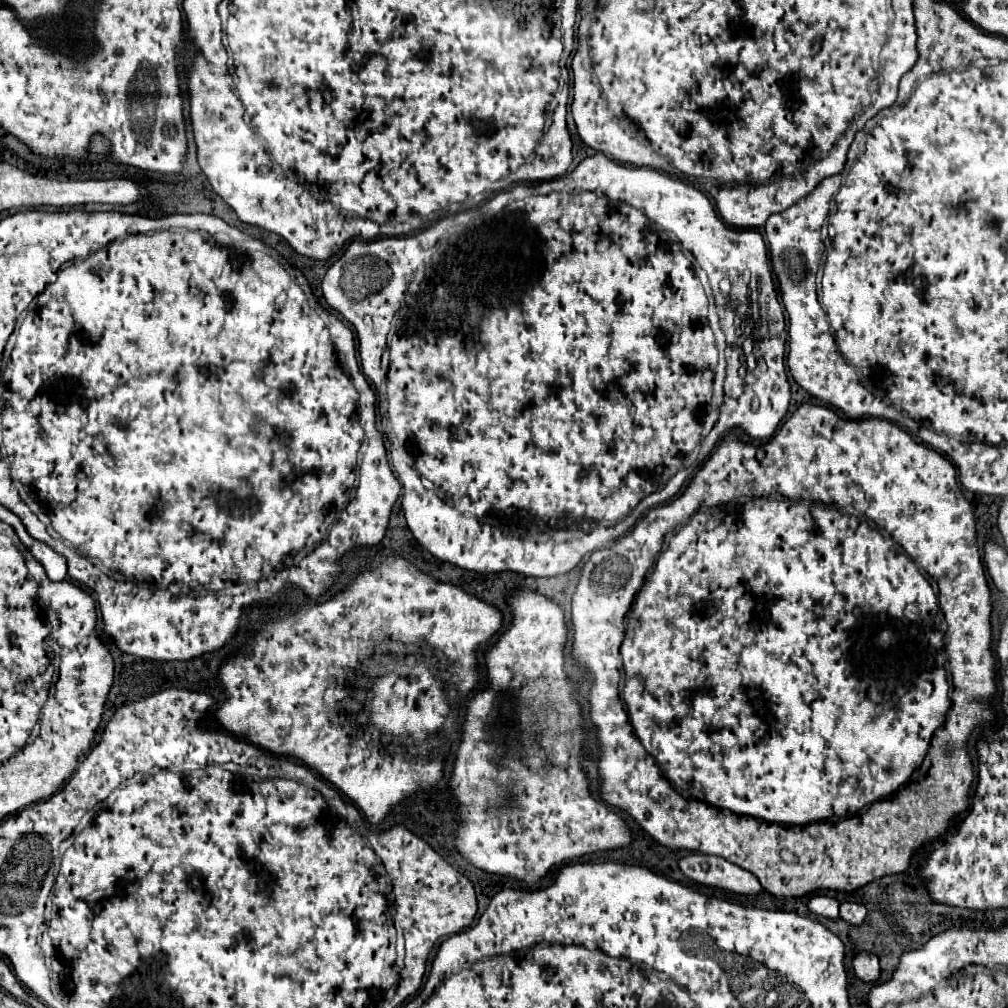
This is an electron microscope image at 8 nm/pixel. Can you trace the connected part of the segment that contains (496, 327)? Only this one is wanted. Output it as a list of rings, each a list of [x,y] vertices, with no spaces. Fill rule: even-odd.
[[[597,153],[597,154],[596,154],[596,155],[594,155],[594,156],[592,156],[592,157],[588,157],[588,158],[586,158],[586,159],[584,159],[584,160],[583,160],[583,161],[582,161],[582,162],[581,162],[581,163],[580,163],[580,164],[579,164],[579,165],[578,165],[578,166],[577,166],[577,168],[576,168],[576,169],[575,169],[575,170],[574,170],[574,171],[573,171],[573,172],[570,172],[570,174],[568,174],[568,176],[564,176],[564,178],[560,178],[560,180],[552,180],[552,182],[546,182],[546,184],[544,184],[544,188],[550,188],[550,190],[554,190],[554,192],[548,192],[548,194],[530,194],[530,196],[528,196],[528,198],[524,198],[524,200],[514,200],[514,202],[510,202],[510,204],[506,204],[506,206],[504,206],[504,208],[503,208],[503,193],[502,193],[502,190],[500,190],[500,192],[496,192],[496,194],[492,194],[492,196],[486,196],[486,200],[482,200],[482,202],[480,202],[480,204],[478,204],[478,206],[474,206],[474,208],[466,208],[466,210],[458,210],[458,212],[444,212],[444,214],[432,214],[432,216],[440,216],[440,218],[432,218],[432,220],[428,220],[428,222],[426,222],[426,224],[424,224],[424,226],[422,226],[422,228],[420,228],[420,230],[416,230],[416,232],[412,232],[412,234],[406,234],[406,236],[378,236],[378,238],[372,238],[372,240],[362,240],[362,238],[350,238],[350,242],[351,242],[351,241],[352,241],[352,240],[353,240],[353,239],[356,239],[356,240],[354,240],[354,242],[352,242],[352,244],[350,244],[350,246],[348,246],[348,248],[346,248],[346,250],[344,250],[344,254],[342,254],[342,256],[340,256],[340,260],[336,260],[336,262],[334,262],[334,264],[332,264],[332,266],[330,266],[330,268],[328,268],[328,272],[326,272],[326,276],[324,276],[324,280],[322,280],[322,290],[324,290],[324,298],[326,298],[326,302],[328,302],[328,304],[330,304],[330,306],[332,306],[332,308],[334,308],[334,310],[336,310],[336,312],[340,312],[340,314],[342,314],[342,316],[344,316],[344,318],[346,318],[346,320],[348,320],[348,322],[350,322],[350,324],[352,324],[352,326],[354,326],[354,330],[356,330],[356,334],[358,334],[358,342],[360,342],[360,346],[358,346],[358,350],[360,350],[360,362],[362,362],[362,372],[364,372],[364,376],[366,376],[366,378],[368,378],[368,380],[370,380],[370,382],[372,382],[372,386],[374,386],[374,390],[376,390],[376,394],[378,394],[378,398],[380,398],[380,400],[386,400],[386,394],[388,394],[388,422],[390,422],[390,430],[392,430],[392,432],[388,432],[388,440],[390,440],[390,462],[392,462],[392,470],[394,470],[394,474],[396,474],[396,478],[398,478],[398,482],[400,482],[400,484],[402,484],[402,508],[404,508],[404,514],[406,514],[406,522],[408,522],[408,528],[410,528],[410,532],[412,532],[412,534],[414,534],[414,538],[416,538],[416,540],[418,540],[418,542],[420,542],[420,546],[424,546],[424,548],[426,548],[426,550],[428,550],[428,552],[430,552],[430,554],[434,554],[434,556],[436,556],[436,558],[438,558],[438,560],[444,560],[444,562],[450,562],[450,564],[456,564],[456,566],[460,566],[460,568],[464,568],[464,570],[472,570],[472,572],[480,572],[480,574],[496,574],[496,572],[518,572],[518,574],[524,574],[524,576],[536,576],[536,578],[550,578],[550,576],[558,576],[558,574],[566,574],[566,572],[570,572],[570,570],[572,570],[572,568],[574,568],[574,566],[576,566],[576,564],[578,564],[578,562],[580,562],[580,560],[582,560],[582,558],[584,558],[584,556],[586,556],[586,554],[588,554],[588,552],[590,552],[590,550],[596,550],[596,548],[606,548],[606,546],[608,546],[608,542],[612,542],[612,540],[614,540],[614,538],[616,538],[616,536],[620,536],[620,534],[624,534],[624,532],[626,532],[626,530],[628,530],[628,528],[630,528],[630,526],[632,526],[632,524],[634,524],[634,522],[636,522],[636,520],[638,520],[638,518],[640,518],[640,516],[642,516],[642,512],[646,512],[646,510],[650,510],[650,508],[652,508],[652,506],[656,506],[656,504],[662,504],[662,502],[666,502],[666,498],[672,498],[672,496],[674,496],[674,494],[676,494],[676,492],[678,492],[678,490],[680,490],[680,488],[682,488],[682,484],[684,484],[684,482],[688,482],[688,478],[690,478],[690,476],[692,476],[692,472],[694,472],[694,468],[696,468],[696,466],[698,466],[698,464],[702,464],[702,462],[704,462],[704,460],[706,460],[706,458],[708,458],[708,454],[712,454],[712,452],[713,452],[713,450],[714,450],[714,449],[715,449],[715,448],[714,448],[714,447],[715,447],[715,446],[716,446],[716,444],[717,444],[717,442],[718,442],[718,441],[719,441],[719,439],[720,439],[720,438],[721,438],[721,437],[723,437],[723,436],[724,436],[724,435],[725,435],[725,434],[726,434],[726,433],[727,433],[727,432],[730,432],[730,430],[734,430],[734,428],[742,428],[742,430],[744,430],[744,432],[746,432],[746,434],[748,434],[748,436],[752,436],[752,438],[758,438],[758,440],[766,440],[766,438],[770,438],[770,436],[772,436],[772,434],[774,434],[774,430],[776,430],[776,428],[778,428],[778,424],[780,424],[780,420],[782,420],[782,418],[784,418],[784,414],[786,414],[786,410],[788,410],[788,404],[790,404],[790,384],[789,384],[789,382],[788,382],[788,377],[787,377],[787,369],[786,369],[786,363],[785,363],[785,357],[786,357],[786,354],[785,354],[785,353],[786,353],[786,322],[784,322],[784,310],[782,310],[782,306],[780,306],[780,302],[778,302],[778,292],[776,292],[776,282],[774,282],[774,278],[772,278],[772,268],[770,268],[770,262],[768,262],[768,250],[764,250],[764,240],[762,240],[762,234],[760,234],[760,232],[758,232],[758,230],[738,230],[738,228],[732,228],[732,226],[728,226],[728,224],[724,224],[724,222],[722,222],[722,220],[720,220],[720,218],[718,218],[718,216],[716,216],[716,212],[714,212],[714,206],[712,206],[712,204],[710,204],[710,200],[708,200],[708,198],[706,198],[706,196],[704,196],[704,194],[702,194],[702,192],[700,192],[700,190],[696,190],[696,188],[692,188],[692,186],[688,186],[688,184],[684,184],[684,182],[680,182],[680,180],[676,180],[676,178],[670,178],[670,176],[668,176],[668,174],[662,174],[662,172],[658,172],[658,170],[652,170],[652,168],[628,168],[628,166],[620,166],[620,164],[616,164],[616,162],[614,162],[614,160],[610,160],[610,158],[607,158],[607,157],[606,157],[606,156],[605,156],[605,155],[604,155],[604,154],[602,154],[602,153]],[[640,210],[642,210],[642,212],[644,212],[644,214],[646,214],[646,216],[648,216],[648,218],[650,218],[650,220],[652,220],[652,222],[656,222],[656,224],[658,224],[658,226],[660,226],[660,228],[664,228],[664,230],[670,230],[670,232],[674,232],[674,234],[676,234],[676,236],[678,236],[678,240],[680,240],[680,242],[682,242],[682,246],[684,246],[684,248],[686,248],[686,250],[690,250],[690,252],[692,252],[692,254],[694,254],[694,258],[696,258],[696,262],[698,262],[698,264],[700,264],[700,268],[702,268],[702,270],[706,270],[706,274],[708,274],[708,278],[710,278],[710,284],[712,284],[712,288],[718,288],[718,282],[720,282],[720,280],[724,280],[724,278],[726,278],[726,276],[728,276],[728,270],[738,270],[738,272],[740,272],[740,275],[741,275],[741,274],[742,274],[742,275],[743,275],[743,272],[744,272],[744,279],[745,279],[745,281],[746,281],[746,282],[747,282],[747,284],[748,284],[748,283],[749,283],[749,280],[750,280],[750,284],[749,284],[749,285],[750,285],[750,288],[751,288],[751,289],[752,289],[752,292],[750,292],[750,290],[749,290],[749,301],[750,301],[750,303],[752,303],[752,304],[754,304],[754,306],[760,306],[760,322],[762,322],[762,324],[764,324],[764,332],[762,332],[762,338],[760,338],[760,342],[758,342],[758,346],[760,346],[760,352],[762,352],[762,356],[764,356],[764,362],[766,362],[766,364],[768,364],[768,370],[766,370],[766,372],[760,372],[760,370],[758,370],[758,368],[754,368],[754,370],[748,370],[748,368],[746,368],[746,366],[744,366],[744,364],[742,364],[742,360],[740,360],[740,358],[738,358],[738,356],[736,356],[736,354],[740,354],[740,352],[736,352],[736,350],[732,350],[732,342],[728,342],[728,376],[726,376],[726,382],[724,382],[724,379],[725,379],[725,375],[726,375],[726,370],[725,370],[725,368],[726,368],[726,358],[725,358],[725,349],[726,349],[726,342],[724,342],[724,334],[722,334],[722,331],[723,331],[723,329],[722,329],[722,328],[721,328],[721,330],[720,330],[720,326],[718,326],[718,314],[716,314],[716,310],[714,310],[714,298],[712,298],[712,290],[710,290],[710,284],[708,284],[708,278],[706,278],[706,274],[704,274],[704,272],[702,272],[702,270],[700,270],[700,268],[696,268],[696,274],[694,274],[694,268],[692,268],[692,264],[690,264],[690,260],[688,260],[688,258],[686,258],[686,256],[684,256],[684,252],[682,252],[682,248],[680,248],[680,244],[678,244],[678,242],[674,242],[674,240],[670,240],[670,238],[668,238],[668,234],[664,234],[664,232],[662,232],[662,230],[658,230],[658,226],[656,226],[656,224],[652,224],[652,222],[650,222],[650,220],[648,220],[648,218],[646,218],[646,216],[644,216],[644,214],[642,214],[642,212],[640,212]],[[394,316],[396,316],[396,334],[394,334],[394,338],[392,338],[392,342],[390,342],[390,366],[388,366],[388,378],[386,378],[386,372],[384,372],[384,370],[382,370],[382,354],[384,354],[384,348],[386,348],[386,334],[388,334],[388,330],[390,330],[390,322],[392,322],[392,318],[394,318]],[[770,338],[774,338],[774,340],[778,340],[778,342],[774,342],[774,350],[770,350],[770,354],[766,354],[766,346],[770,346]],[[704,404],[706,404],[706,406],[708,406],[708,405],[709,405],[709,404],[710,404],[710,406],[711,406],[711,407],[710,407],[710,408],[709,408],[709,409],[710,409],[710,411],[709,411],[709,413],[708,413],[708,414],[707,414],[707,416],[705,416],[705,418],[704,418],[704,419],[703,419],[703,421],[702,421],[702,424],[700,424],[700,408],[702,408],[702,406],[704,406]],[[702,436],[703,436],[703,437],[705,437],[705,436],[707,436],[707,437],[706,437],[706,440],[702,440],[702,442],[701,442],[701,446],[700,446],[700,447],[701,447],[701,448],[700,448],[700,452],[698,452],[698,460],[696,460],[696,462],[694,462],[694,464],[696,464],[696,466],[692,466],[692,468],[686,468],[686,470],[682,470],[682,472],[678,472],[678,470],[680,470],[680,468],[682,468],[682,460],[684,460],[684,456],[688,456],[688,454],[690,454],[690,452],[692,452],[692,450],[694,450],[694,448],[682,448],[682,446],[696,446],[696,444],[698,444],[698,440],[700,440],[700,438],[702,438]]]

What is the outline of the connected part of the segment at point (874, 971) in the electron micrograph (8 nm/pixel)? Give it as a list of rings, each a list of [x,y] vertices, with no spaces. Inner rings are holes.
[[[860,952],[856,954],[854,962],[854,972],[862,982],[870,982],[874,984],[880,978],[880,964],[878,964],[878,956],[870,954],[870,952]]]

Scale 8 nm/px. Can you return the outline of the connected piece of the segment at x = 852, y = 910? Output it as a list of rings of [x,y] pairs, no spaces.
[[[842,902],[840,904],[840,916],[842,920],[850,922],[850,924],[862,924],[864,918],[866,918],[868,910],[862,906],[862,904],[856,904],[856,902]]]

